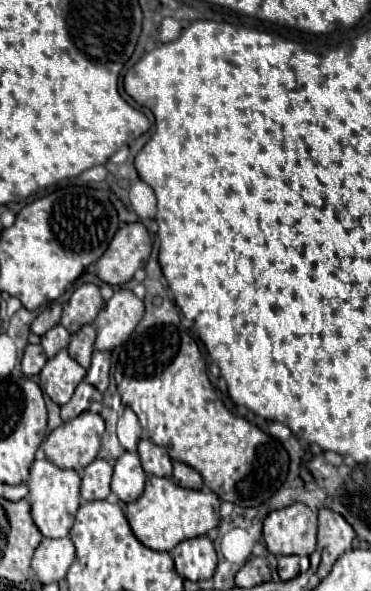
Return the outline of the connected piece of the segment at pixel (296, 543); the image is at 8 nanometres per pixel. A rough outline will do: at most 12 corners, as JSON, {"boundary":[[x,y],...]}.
{"boundary":[[303,502],[273,510],[263,542],[275,556],[309,556],[317,514]]}

